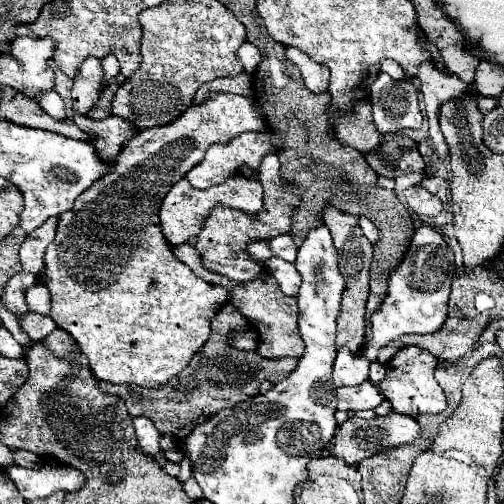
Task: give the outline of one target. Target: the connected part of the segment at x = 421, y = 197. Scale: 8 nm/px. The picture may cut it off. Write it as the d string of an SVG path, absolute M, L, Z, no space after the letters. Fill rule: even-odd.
M412 186L404 192L406 202L410 206L412 212L416 212L418 216L436 216L442 210L442 202L436 194L430 194L428 190L424 190L422 186Z

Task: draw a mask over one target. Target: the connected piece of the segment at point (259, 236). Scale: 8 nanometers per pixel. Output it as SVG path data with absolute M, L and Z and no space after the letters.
M278 156L264 157L260 164L258 180L264 186L264 206L262 206L260 214L250 216L240 210L232 210L230 206L218 206L216 210L212 210L212 214L208 214L208 218L204 222L204 230L196 238L196 248L202 254L206 268L210 268L230 280L236 280L236 282L248 282L248 280L256 278L264 268L262 266L264 262L256 262L256 260L248 258L248 252L246 252L248 242L266 240L266 238L272 240L274 236L288 234L292 228L292 214L296 212L296 206L300 204L300 194L298 194L296 186L292 186L292 182L286 182L280 176Z

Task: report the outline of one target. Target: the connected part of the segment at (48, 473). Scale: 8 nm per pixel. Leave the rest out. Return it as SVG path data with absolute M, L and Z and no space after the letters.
M18 464L2 468L4 472L10 474L10 480L14 480L16 488L20 488L22 498L26 502L32 502L36 498L48 498L56 490L66 490L66 492L76 492L82 488L86 482L84 474L78 474L76 468L72 466L42 466L40 470L30 470L22 468Z

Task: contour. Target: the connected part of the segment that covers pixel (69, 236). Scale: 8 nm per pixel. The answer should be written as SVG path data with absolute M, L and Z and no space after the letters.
M212 92L202 104L190 106L176 122L138 132L128 140L114 160L112 172L94 182L76 198L74 208L60 216L56 238L46 248L44 268L51 295L50 318L78 342L98 380L110 384L130 382L144 388L162 386L186 368L208 340L210 322L230 300L230 290L204 282L172 254L160 230L158 210L170 186L204 158L208 146L230 142L248 130L266 130L260 106L250 96Z

